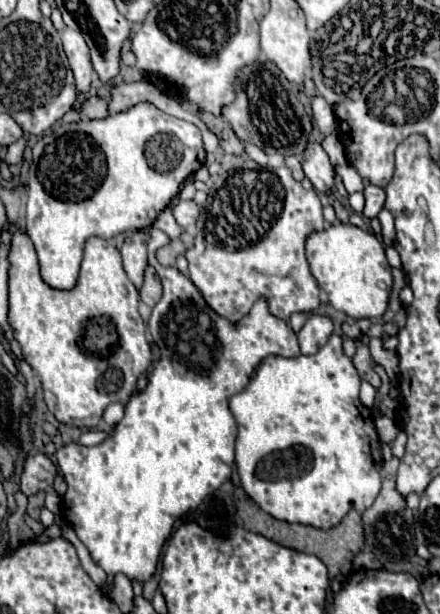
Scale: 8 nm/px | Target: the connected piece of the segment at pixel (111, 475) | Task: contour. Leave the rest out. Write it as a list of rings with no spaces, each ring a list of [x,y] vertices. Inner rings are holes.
[[[150,257],[150,263],[154,265],[160,281],[162,281],[162,287],[164,287],[164,293],[160,297],[160,301],[156,303],[156,307],[152,309],[152,315],[150,315],[150,321],[148,321],[148,329],[152,333],[152,339],[158,343],[160,347],[160,361],[152,361],[152,373],[150,373],[150,381],[146,385],[146,389],[142,393],[134,393],[130,397],[130,401],[126,403],[126,411],[124,411],[124,419],[118,423],[114,435],[110,439],[104,439],[100,445],[96,447],[80,447],[78,443],[70,443],[66,447],[62,447],[56,457],[58,457],[58,467],[64,475],[64,481],[68,485],[66,493],[64,493],[64,503],[62,503],[62,515],[68,519],[68,523],[72,525],[72,529],[76,531],[78,539],[88,547],[88,551],[92,553],[92,559],[98,567],[102,567],[106,571],[106,581],[102,585],[102,593],[110,593],[112,587],[114,587],[114,575],[116,573],[124,573],[128,579],[132,581],[138,581],[138,583],[146,583],[154,571],[156,571],[156,565],[158,565],[158,557],[160,557],[160,549],[164,545],[164,541],[170,537],[172,533],[172,525],[178,517],[186,515],[188,511],[196,509],[204,497],[212,491],[216,491],[226,479],[230,479],[232,475],[232,463],[234,463],[234,441],[236,441],[236,421],[228,409],[228,401],[232,395],[240,393],[242,389],[246,389],[246,385],[250,383],[250,375],[254,373],[254,369],[258,367],[258,363],[268,357],[268,355],[282,355],[282,357],[298,357],[300,355],[300,349],[298,349],[298,339],[296,339],[296,333],[288,327],[286,321],[270,315],[268,311],[268,305],[264,299],[256,301],[254,307],[250,309],[248,317],[244,317],[238,325],[230,325],[224,317],[218,317],[204,301],[202,301],[202,295],[198,293],[198,289],[194,289],[194,285],[190,285],[190,279],[180,275],[178,271],[166,271],[166,267],[162,267],[160,263],[156,263],[152,257]]]

